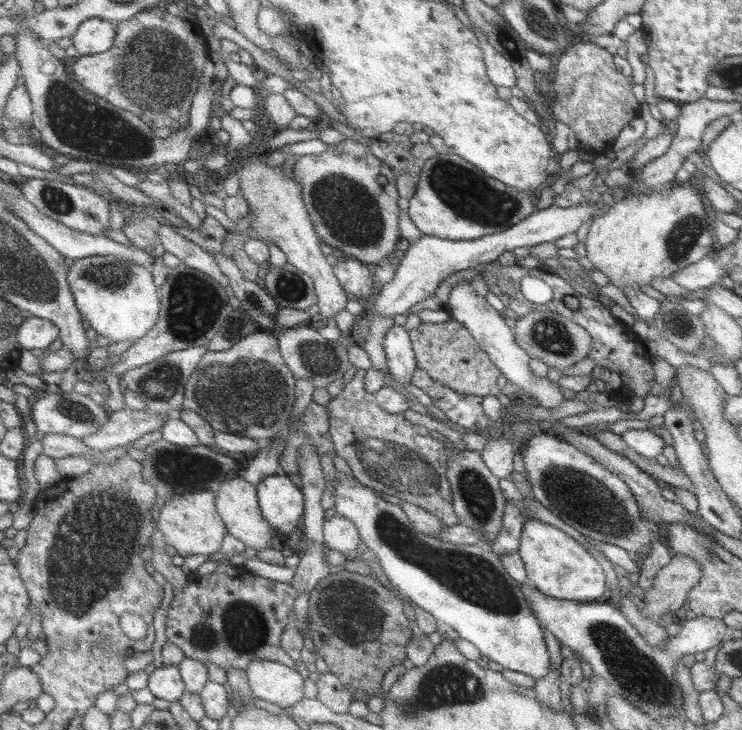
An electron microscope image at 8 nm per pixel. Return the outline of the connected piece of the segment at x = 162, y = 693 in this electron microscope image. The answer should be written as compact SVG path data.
M177 666L156 668L151 674L148 687L158 698L163 698L171 703L180 701L188 690L181 668Z

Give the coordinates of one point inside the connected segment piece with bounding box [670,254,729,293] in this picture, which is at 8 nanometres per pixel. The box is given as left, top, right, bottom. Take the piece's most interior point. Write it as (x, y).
(704, 273)

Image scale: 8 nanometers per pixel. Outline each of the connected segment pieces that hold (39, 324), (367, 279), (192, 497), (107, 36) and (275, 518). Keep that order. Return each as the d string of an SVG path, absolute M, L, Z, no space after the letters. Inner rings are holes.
M37 316L28 318L19 330L19 341L28 350L50 349L58 338L61 338L59 326Z
M347 257L336 265L337 277L345 290L358 298L367 298L374 293L374 272L368 263L360 259Z
M213 488L172 496L168 503L163 504L162 515L157 526L160 526L159 531L165 536L167 544L176 548L182 557L195 555L220 557L222 546L229 537L229 528L217 510L217 491Z
M92 18L80 26L72 39L77 58L99 56L117 45L117 27L105 19Z
M288 474L266 478L258 486L258 496L262 511L273 524L281 545L287 539L286 535L303 527L307 508L305 493Z

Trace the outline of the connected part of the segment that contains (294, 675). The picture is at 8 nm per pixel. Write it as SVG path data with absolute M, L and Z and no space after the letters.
M271 660L253 662L247 670L255 696L287 708L305 700L306 678L298 669Z

